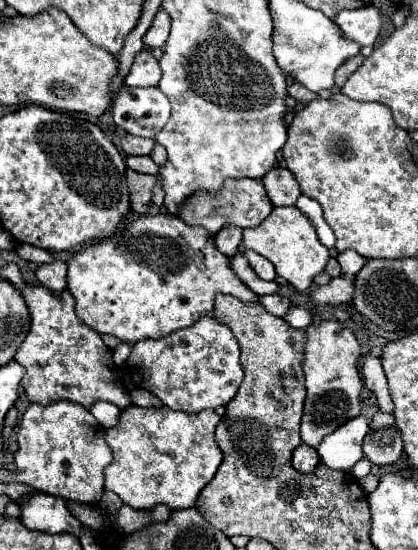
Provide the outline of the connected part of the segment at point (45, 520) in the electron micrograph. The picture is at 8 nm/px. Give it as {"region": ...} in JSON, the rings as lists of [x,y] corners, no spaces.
{"region":[[[44,492],[32,494],[22,504],[20,518],[30,530],[40,530],[50,534],[56,534],[56,532],[80,534],[82,530],[82,524],[78,522],[78,518],[72,516],[72,512],[66,508],[66,500],[48,496]]]}

